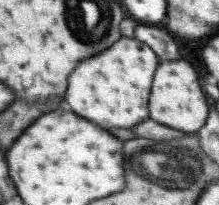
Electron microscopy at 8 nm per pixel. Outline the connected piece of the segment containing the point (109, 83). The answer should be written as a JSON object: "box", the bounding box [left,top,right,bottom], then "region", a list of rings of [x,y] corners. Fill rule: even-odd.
{"box":[65,37,157,129],"region":[[[121,37],[117,43],[107,47],[107,51],[101,51],[91,59],[83,59],[83,63],[71,71],[67,79],[65,101],[75,115],[85,117],[101,129],[129,129],[147,119],[147,97],[155,67],[157,57],[147,45],[137,39]]]}

